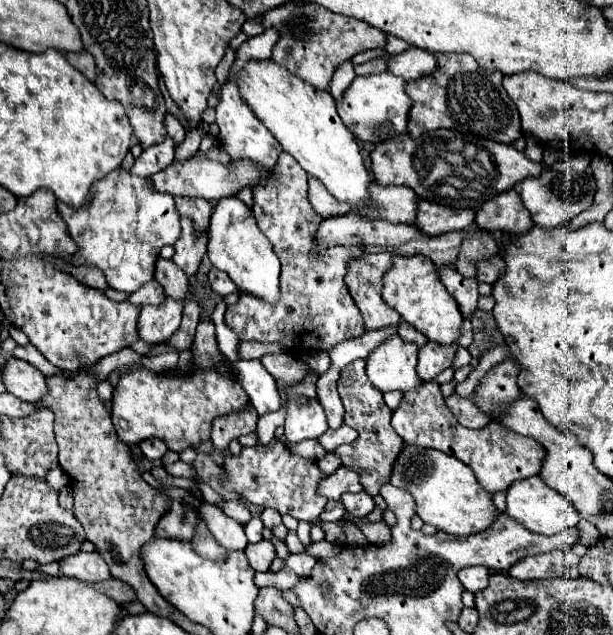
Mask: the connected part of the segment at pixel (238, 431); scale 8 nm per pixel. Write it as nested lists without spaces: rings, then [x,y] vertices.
[[[246,405],[244,409],[236,411],[236,413],[228,415],[228,417],[214,419],[210,439],[212,439],[214,447],[224,453],[232,439],[256,431],[256,421],[258,421],[256,409],[252,405]]]

